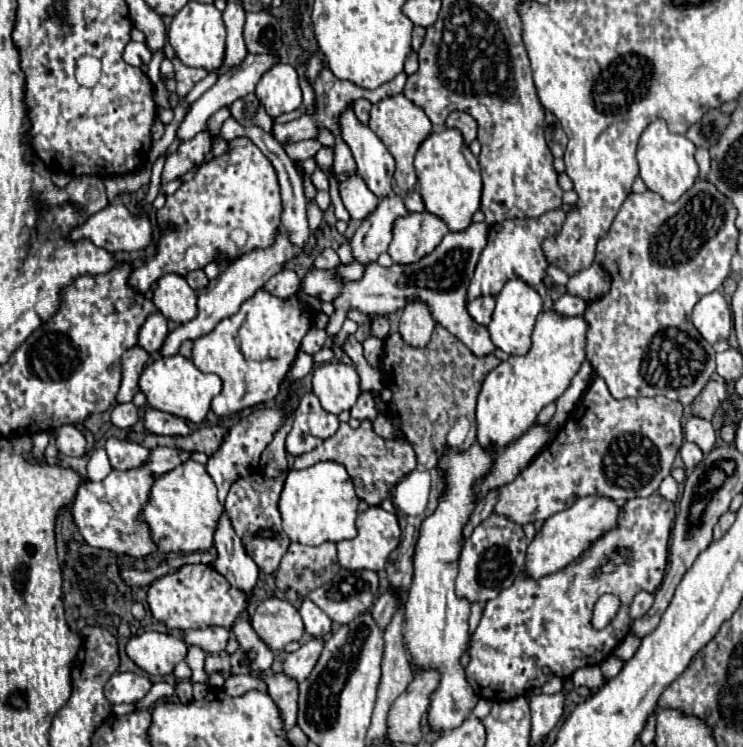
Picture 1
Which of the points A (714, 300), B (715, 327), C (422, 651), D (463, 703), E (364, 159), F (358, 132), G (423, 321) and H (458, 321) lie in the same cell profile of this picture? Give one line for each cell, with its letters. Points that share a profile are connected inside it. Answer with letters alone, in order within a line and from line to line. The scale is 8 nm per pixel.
A B
C D
E F
G
H

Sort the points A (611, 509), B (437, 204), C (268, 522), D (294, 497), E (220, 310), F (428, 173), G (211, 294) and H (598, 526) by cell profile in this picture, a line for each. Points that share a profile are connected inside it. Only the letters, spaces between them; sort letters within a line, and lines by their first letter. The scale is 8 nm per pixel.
A H
B F
C
D
E G

